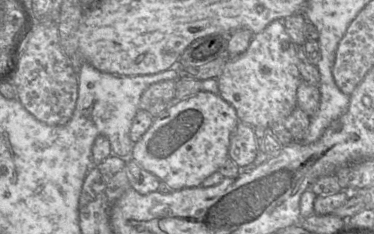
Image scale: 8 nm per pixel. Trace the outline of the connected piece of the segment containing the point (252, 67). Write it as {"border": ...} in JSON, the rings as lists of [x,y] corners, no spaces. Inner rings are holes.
{"border":[[[274,20],[262,32],[255,34],[245,53],[228,59],[217,81],[219,95],[234,107],[240,122],[268,129],[286,118],[297,107],[297,89],[302,79],[297,67],[297,45],[287,34],[283,20]]]}

